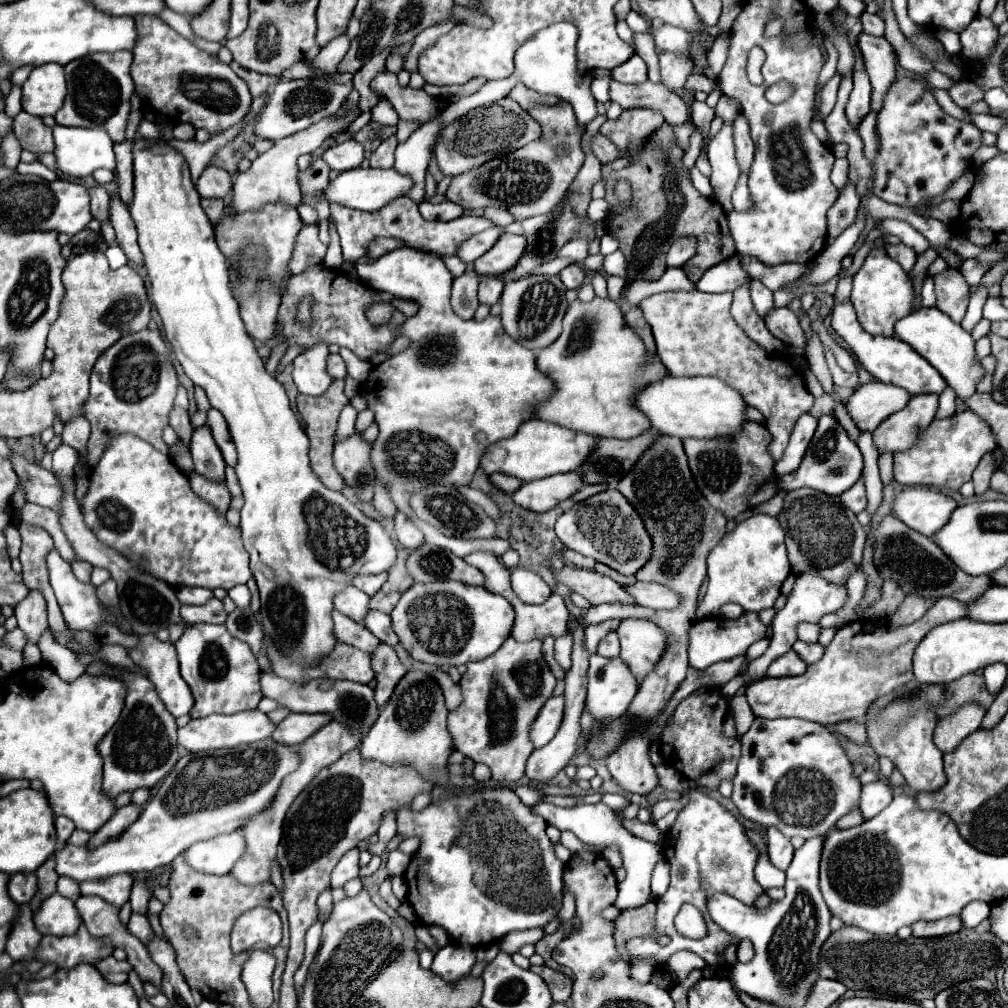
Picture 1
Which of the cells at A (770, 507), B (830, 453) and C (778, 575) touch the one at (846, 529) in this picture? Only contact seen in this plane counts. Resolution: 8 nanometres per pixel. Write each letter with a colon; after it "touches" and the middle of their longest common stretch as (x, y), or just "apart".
A: touches (783, 503)
B: touches (814, 489)
C: touches (784, 543)

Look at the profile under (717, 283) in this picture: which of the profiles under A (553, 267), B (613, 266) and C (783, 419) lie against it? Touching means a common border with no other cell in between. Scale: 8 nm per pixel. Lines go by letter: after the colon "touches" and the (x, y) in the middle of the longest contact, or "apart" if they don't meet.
A: apart
B: apart
C: touches (713, 292)

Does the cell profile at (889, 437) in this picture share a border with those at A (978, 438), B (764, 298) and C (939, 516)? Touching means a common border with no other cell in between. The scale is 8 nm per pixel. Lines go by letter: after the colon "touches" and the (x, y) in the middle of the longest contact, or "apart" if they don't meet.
A: touches (918, 440)
B: apart
C: apart

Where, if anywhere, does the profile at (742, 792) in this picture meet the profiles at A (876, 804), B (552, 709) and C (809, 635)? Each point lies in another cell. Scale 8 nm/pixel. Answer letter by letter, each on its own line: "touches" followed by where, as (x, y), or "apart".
A: touches (860, 796)
B: apart
C: apart

